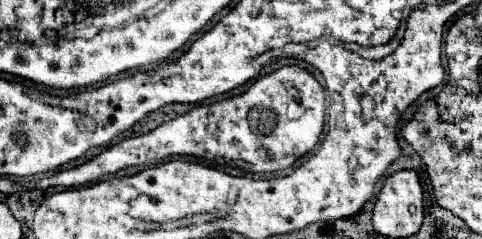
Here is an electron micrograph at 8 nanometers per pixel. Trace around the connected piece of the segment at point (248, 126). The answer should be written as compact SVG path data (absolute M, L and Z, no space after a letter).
M284 66L262 76L236 98L196 106L148 134L120 140L86 164L40 180L38 188L82 186L96 182L102 174L112 174L128 166L156 166L170 156L196 156L212 164L244 162L252 172L284 170L318 144L324 126L324 100L324 88L310 72L298 66Z

